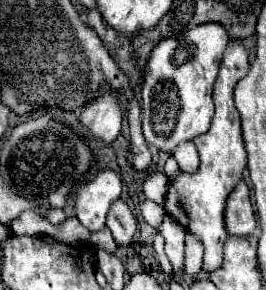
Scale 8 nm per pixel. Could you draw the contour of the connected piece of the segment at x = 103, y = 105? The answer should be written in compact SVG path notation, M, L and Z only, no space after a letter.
M102 88L98 100L88 104L80 114L80 122L90 136L102 140L106 146L112 146L120 136L122 124L122 108L114 92L110 92L110 88Z

